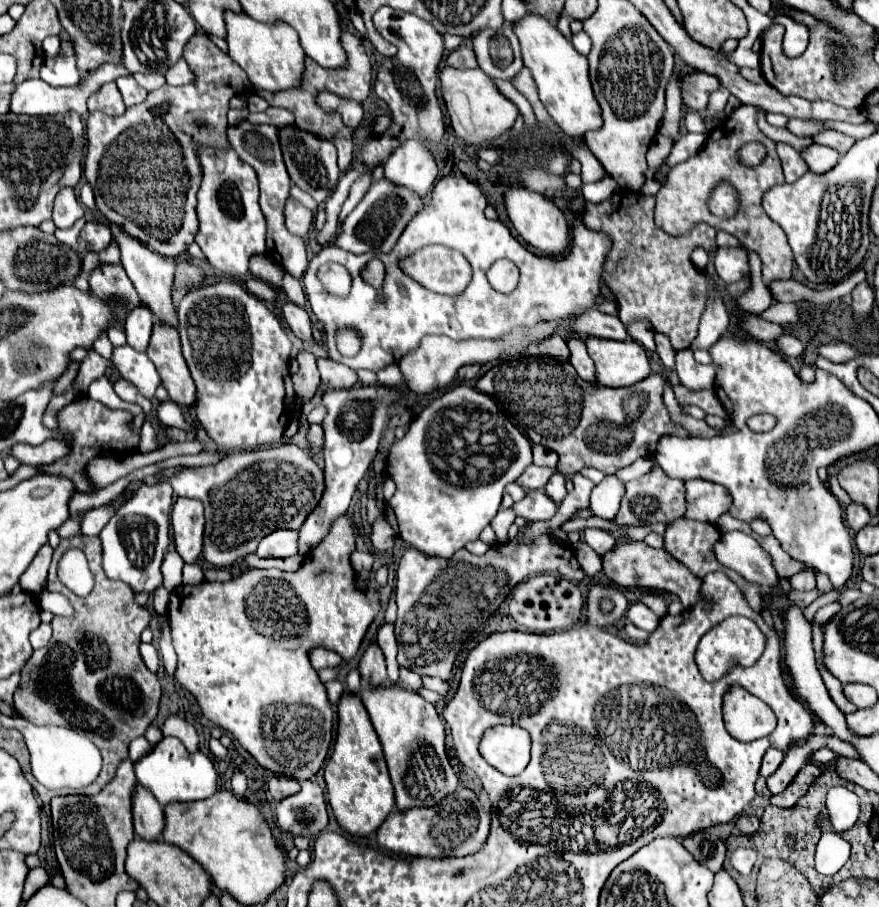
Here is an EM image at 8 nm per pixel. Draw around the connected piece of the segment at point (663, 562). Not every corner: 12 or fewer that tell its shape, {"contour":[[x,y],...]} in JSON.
{"contour":[[626,542],[602,558],[606,578],[624,588],[662,588],[684,608],[702,580],[668,552]]}

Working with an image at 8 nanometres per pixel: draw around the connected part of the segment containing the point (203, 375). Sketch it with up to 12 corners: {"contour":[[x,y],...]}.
{"contour":[[242,284],[178,306],[196,420],[220,448],[278,442],[292,344]]}

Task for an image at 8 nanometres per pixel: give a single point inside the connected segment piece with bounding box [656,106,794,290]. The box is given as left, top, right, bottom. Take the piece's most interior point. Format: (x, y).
(680, 206)

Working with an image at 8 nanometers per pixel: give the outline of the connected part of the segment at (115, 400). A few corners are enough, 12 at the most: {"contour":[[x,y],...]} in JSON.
{"contour":[[98,378],[88,396],[114,410],[138,416],[142,408],[120,400],[108,378]]}

